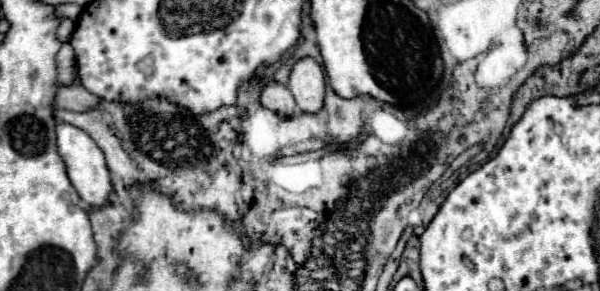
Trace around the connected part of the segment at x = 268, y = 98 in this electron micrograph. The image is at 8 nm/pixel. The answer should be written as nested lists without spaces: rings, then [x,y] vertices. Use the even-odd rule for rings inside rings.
[[[278,81],[266,83],[266,87],[262,89],[262,95],[260,95],[260,101],[266,109],[272,109],[282,117],[296,115],[296,103],[294,103],[290,89]]]

